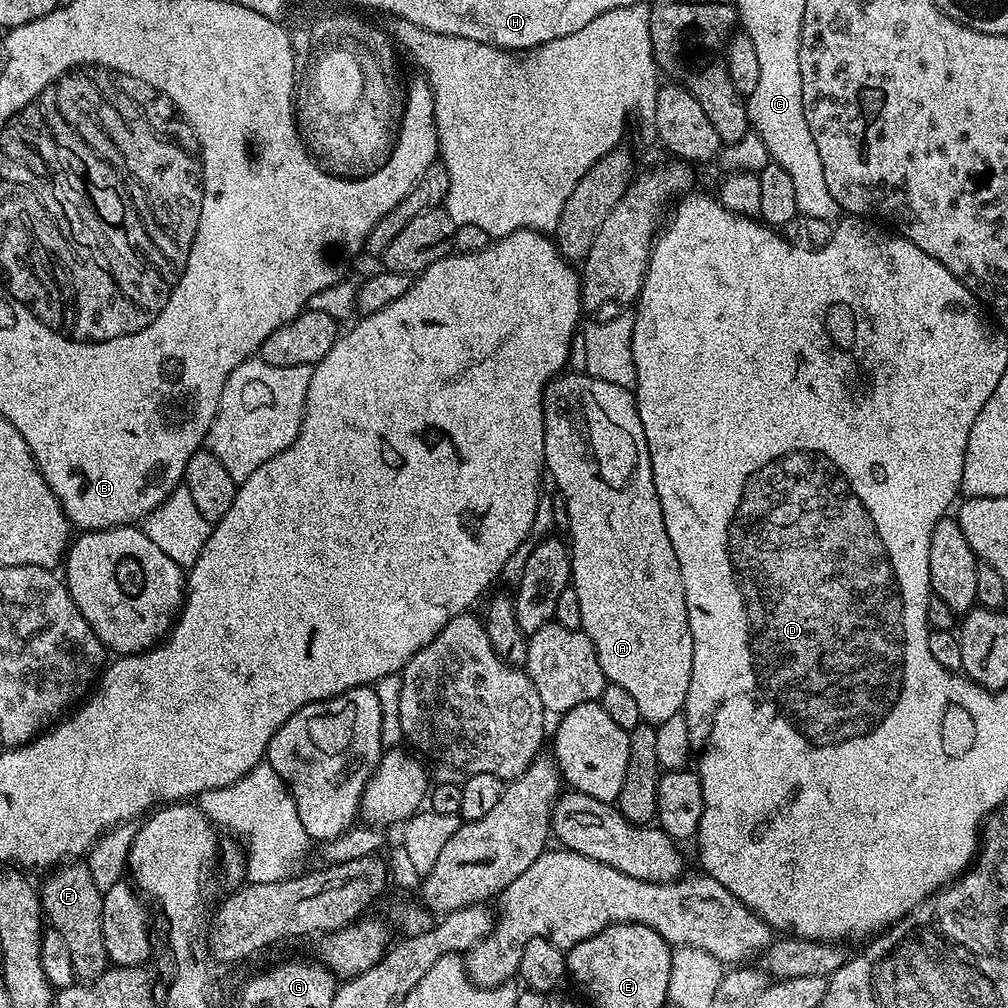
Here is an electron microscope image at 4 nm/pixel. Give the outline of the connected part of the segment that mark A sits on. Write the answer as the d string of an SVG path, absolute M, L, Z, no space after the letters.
M587 374L568 375L553 378L544 387L544 466L566 502L566 532L572 535L570 587L578 594L582 609L580 628L594 642L605 681L622 686L634 697L643 723L658 725L683 713L694 662L694 642L678 558L674 546L670 546L670 534L666 534L635 395L620 385Z

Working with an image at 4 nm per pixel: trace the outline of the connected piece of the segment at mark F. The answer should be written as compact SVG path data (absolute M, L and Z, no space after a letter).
M65 862L49 871L39 885L40 906L50 928L57 931L70 950L73 974L80 982L96 980L110 966L106 938L102 938L102 902L104 893L94 882L87 863Z

